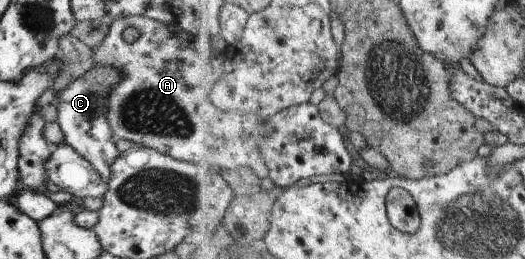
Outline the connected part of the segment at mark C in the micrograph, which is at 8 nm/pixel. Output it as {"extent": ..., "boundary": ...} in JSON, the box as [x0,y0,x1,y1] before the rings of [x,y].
{"extent":[56,66,120,181],"boundary":[[[96,66],[91,67],[87,72],[83,71],[83,74],[82,77],[76,78],[75,81],[69,83],[63,91],[57,93],[59,104],[57,105],[56,123],[62,131],[64,142],[70,145],[84,160],[87,160],[100,177],[107,181],[110,176],[111,164],[119,153],[113,143],[112,131],[109,129],[104,116],[106,113],[106,95],[110,87],[120,80],[120,74],[112,68],[97,68]]]}

